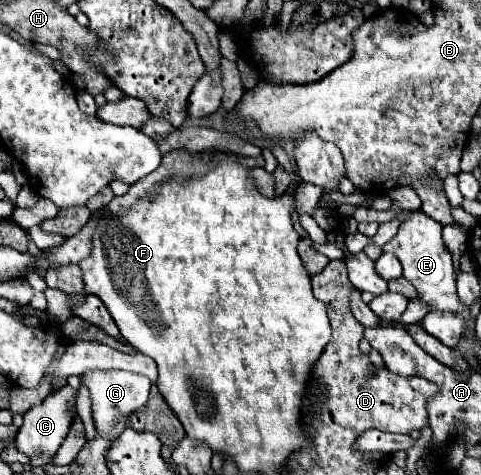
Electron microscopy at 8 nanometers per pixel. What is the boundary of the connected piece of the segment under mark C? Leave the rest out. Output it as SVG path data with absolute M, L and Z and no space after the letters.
M66 384L66 386L50 392L40 404L32 406L24 414L24 424L18 430L18 434L16 434L16 446L18 446L18 450L22 450L24 454L28 454L30 458L38 450L54 456L58 452L60 444L64 442L64 438L66 438L66 434L70 430L70 424L74 420L74 398L76 398L76 392Z

